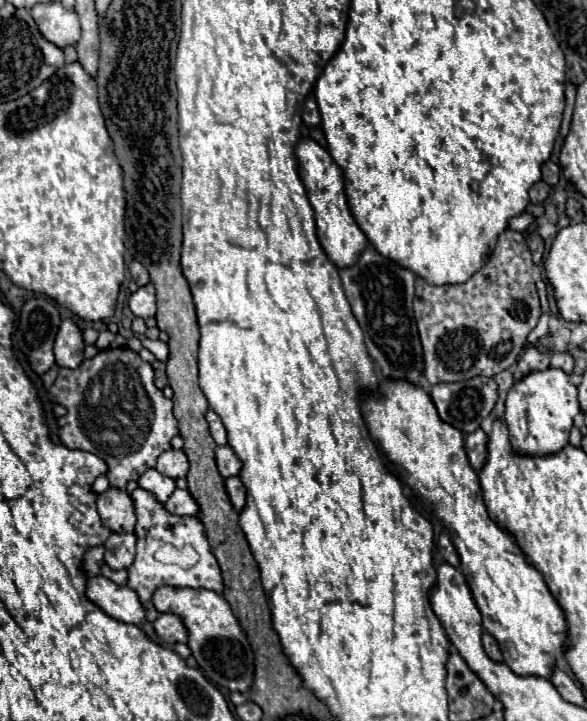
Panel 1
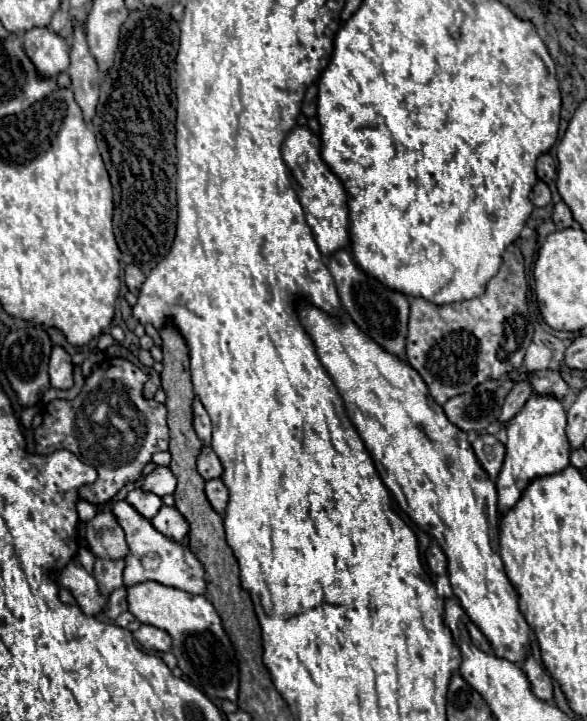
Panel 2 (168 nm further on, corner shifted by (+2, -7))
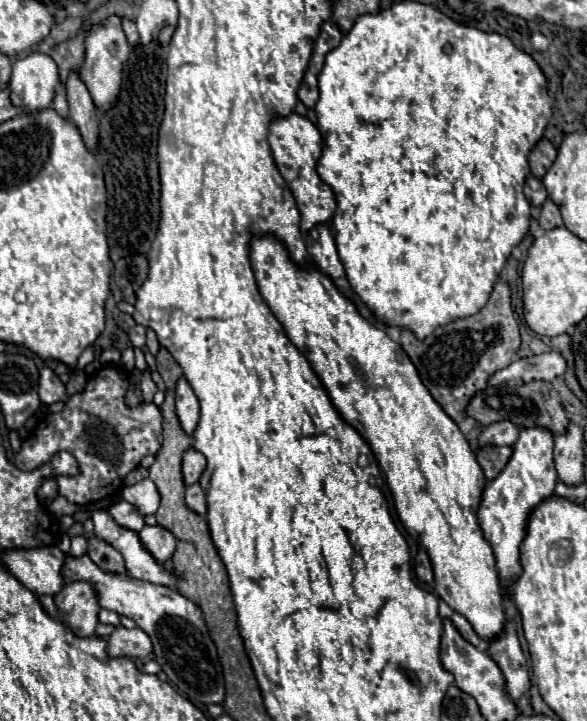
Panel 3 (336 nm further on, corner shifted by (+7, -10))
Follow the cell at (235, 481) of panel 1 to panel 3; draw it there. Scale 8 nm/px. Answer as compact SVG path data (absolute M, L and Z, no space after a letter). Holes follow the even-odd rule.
M194 483L190 487L186 487L186 505L196 511L198 515L206 517L208 513L208 503L206 503L206 493L204 489L200 487L200 483Z

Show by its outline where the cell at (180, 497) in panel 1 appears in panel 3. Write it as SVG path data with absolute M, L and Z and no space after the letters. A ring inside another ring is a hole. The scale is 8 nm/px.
M144 525L144 529L140 531L140 539L158 563L170 559L176 547L176 537L162 525Z

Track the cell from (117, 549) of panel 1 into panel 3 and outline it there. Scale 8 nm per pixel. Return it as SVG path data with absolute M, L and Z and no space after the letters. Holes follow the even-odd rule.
M74 581L56 595L56 605L62 615L62 621L78 635L94 635L98 625L98 595L92 581Z

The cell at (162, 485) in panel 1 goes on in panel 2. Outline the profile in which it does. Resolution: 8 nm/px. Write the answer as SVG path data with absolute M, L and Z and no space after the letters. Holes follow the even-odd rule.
M133 490L127 494L125 500L147 520L151 520L161 508L161 498L151 492L145 492L145 490Z

